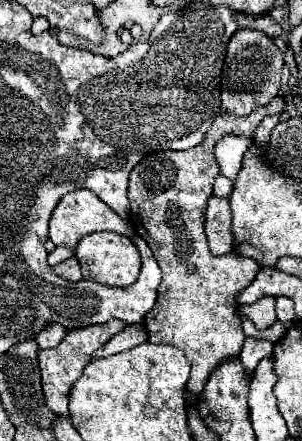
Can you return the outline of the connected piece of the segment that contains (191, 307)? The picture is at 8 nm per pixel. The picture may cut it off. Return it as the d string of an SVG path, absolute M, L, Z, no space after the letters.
M277 95L267 107L255 109L247 117L219 115L203 143L187 151L159 151L147 155L129 175L129 201L131 223L141 239L151 247L157 259L163 279L157 289L155 307L145 315L143 325L151 343L165 343L181 349L191 363L191 377L187 389L193 395L201 395L213 369L225 359L233 359L241 353L245 335L241 319L235 315L235 297L251 285L259 267L255 261L243 259L235 253L213 257L207 239L203 235L203 215L207 199L213 191L213 181L221 173L213 149L219 139L233 133L253 139L253 131L265 115L283 113L283 97Z

